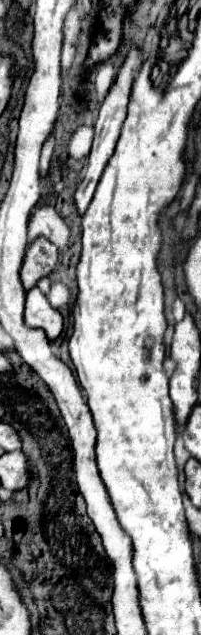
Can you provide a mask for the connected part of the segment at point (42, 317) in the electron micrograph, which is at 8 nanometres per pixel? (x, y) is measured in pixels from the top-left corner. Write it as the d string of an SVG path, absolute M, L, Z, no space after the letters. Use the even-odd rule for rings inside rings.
M32 287L30 291L26 291L24 321L26 321L28 327L44 329L48 339L56 339L62 333L62 325L64 325L64 319L60 315L60 311L56 311L48 303L46 295L38 287Z

